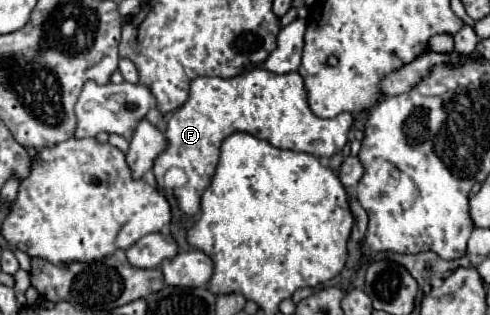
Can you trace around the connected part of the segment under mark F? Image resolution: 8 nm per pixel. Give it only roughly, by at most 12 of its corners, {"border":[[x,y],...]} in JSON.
{"border":[[299,74],[195,78],[153,172],[199,212],[221,142],[247,132],[331,158],[353,124],[319,118]]}

